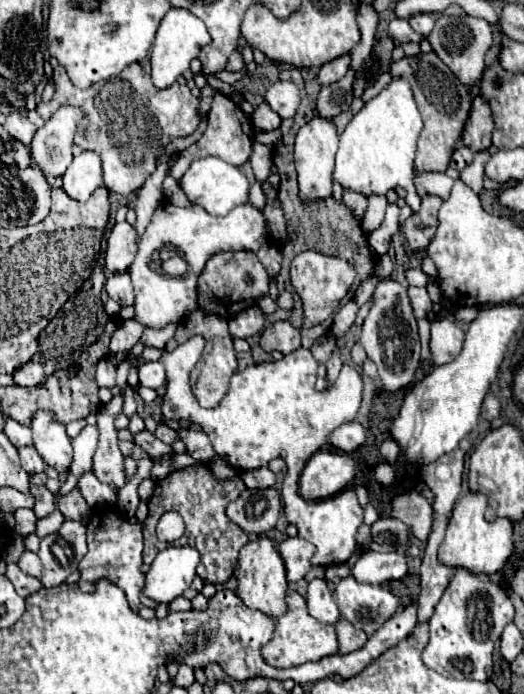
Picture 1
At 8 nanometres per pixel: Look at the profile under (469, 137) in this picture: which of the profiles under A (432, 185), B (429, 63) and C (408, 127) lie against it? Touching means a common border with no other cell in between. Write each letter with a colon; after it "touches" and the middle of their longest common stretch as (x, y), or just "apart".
A: apart
B: touches (466, 122)
C: apart

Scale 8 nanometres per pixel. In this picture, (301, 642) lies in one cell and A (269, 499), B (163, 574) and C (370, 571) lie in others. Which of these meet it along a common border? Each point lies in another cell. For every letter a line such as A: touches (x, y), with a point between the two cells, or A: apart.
A: apart
B: apart
C: apart

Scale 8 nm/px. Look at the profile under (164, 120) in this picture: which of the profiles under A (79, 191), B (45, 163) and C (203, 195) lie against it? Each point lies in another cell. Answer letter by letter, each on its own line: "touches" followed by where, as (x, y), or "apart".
A: touches (100, 161)
B: touches (81, 121)
C: apart

